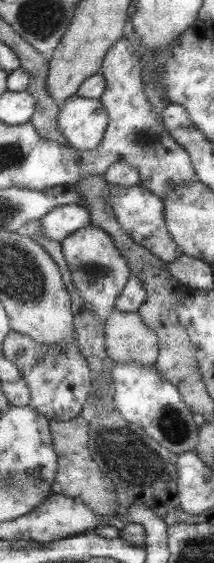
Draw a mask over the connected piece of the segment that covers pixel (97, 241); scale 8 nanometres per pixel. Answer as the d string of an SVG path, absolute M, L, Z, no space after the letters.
M92 224L66 236L61 242L61 247L76 294L82 298L96 318L106 322L115 310L118 296L131 278L126 259L122 258L110 235Z

